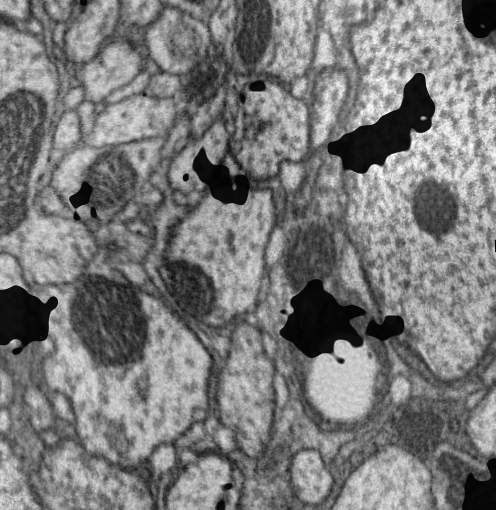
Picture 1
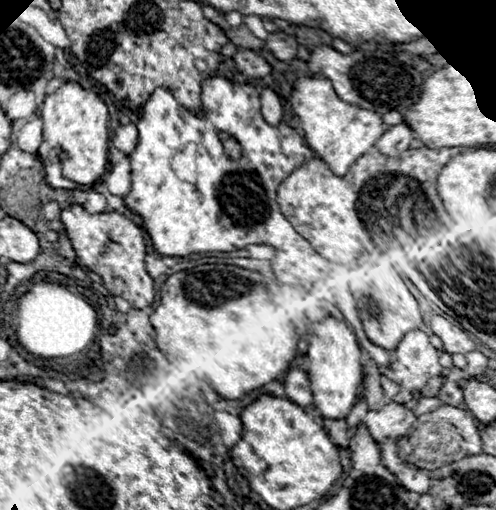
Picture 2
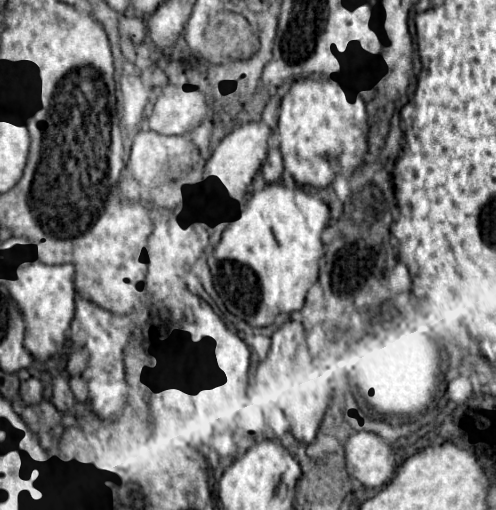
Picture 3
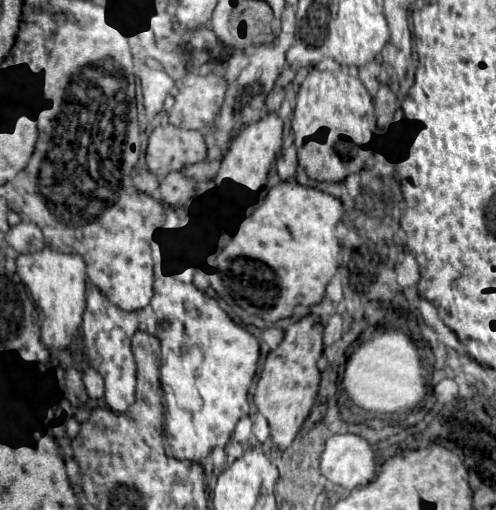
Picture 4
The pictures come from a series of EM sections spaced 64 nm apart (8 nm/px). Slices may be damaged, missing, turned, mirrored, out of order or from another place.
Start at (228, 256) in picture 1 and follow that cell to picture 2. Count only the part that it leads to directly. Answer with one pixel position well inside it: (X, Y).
(208, 325)

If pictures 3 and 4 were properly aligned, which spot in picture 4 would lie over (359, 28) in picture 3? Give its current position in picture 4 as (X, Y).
(365, 18)

